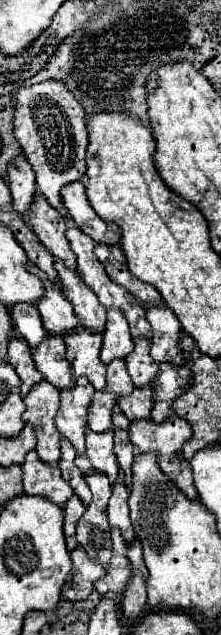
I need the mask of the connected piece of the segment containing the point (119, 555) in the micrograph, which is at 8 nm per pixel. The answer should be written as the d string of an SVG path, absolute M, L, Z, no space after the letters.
M112 528L112 548L114 548L112 550L114 556L110 560L110 566L106 568L106 576L94 584L94 588L98 590L100 596L106 596L108 592L124 594L124 590L128 586L128 580L132 576L130 560L126 558L128 546L126 546L126 540L122 538L118 528Z

